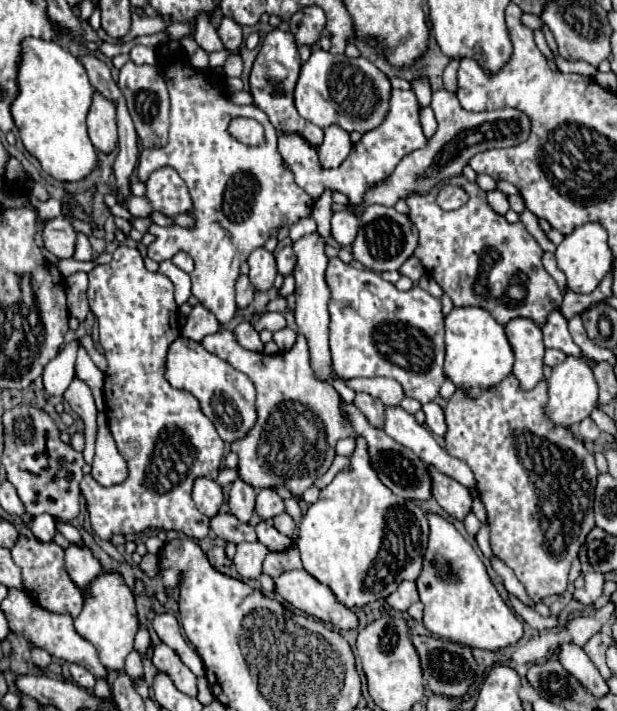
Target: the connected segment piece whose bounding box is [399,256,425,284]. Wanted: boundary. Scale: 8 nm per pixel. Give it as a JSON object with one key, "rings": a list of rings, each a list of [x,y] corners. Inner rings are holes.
{"rings":[[[411,256],[411,258],[409,258],[409,260],[399,268],[399,274],[401,274],[401,276],[411,278],[411,280],[413,280],[413,284],[417,284],[417,282],[419,282],[419,278],[425,274],[425,270],[423,270],[421,262],[419,262],[415,256]]]}

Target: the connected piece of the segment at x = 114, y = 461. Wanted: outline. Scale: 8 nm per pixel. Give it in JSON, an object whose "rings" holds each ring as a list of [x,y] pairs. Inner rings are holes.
{"rings":[[[99,412],[97,416],[97,442],[95,442],[95,460],[93,460],[93,472],[91,476],[101,486],[113,486],[121,484],[127,478],[127,462],[119,454],[111,432],[107,424],[107,416]]]}

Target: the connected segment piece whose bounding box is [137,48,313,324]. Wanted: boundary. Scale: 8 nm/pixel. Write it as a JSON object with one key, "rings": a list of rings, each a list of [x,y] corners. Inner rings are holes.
{"rings":[[[159,48],[157,54],[159,54],[159,64],[163,68],[161,72],[167,78],[167,88],[171,94],[169,142],[163,148],[141,152],[137,176],[141,182],[147,182],[149,174],[163,168],[163,166],[177,170],[177,174],[185,180],[191,200],[193,200],[193,208],[189,210],[189,214],[195,218],[195,228],[151,224],[149,232],[155,236],[155,240],[147,246],[147,256],[155,262],[163,262],[163,260],[171,260],[181,250],[187,252],[195,260],[195,270],[191,272],[193,296],[201,302],[201,306],[205,306],[219,320],[219,324],[227,324],[237,312],[235,282],[237,282],[241,262],[245,262],[249,258],[249,254],[253,250],[261,248],[269,238],[277,236],[277,232],[283,226],[289,228],[289,226],[297,224],[301,218],[311,216],[313,198],[295,184],[293,172],[283,166],[281,154],[277,150],[277,132],[271,126],[267,114],[263,114],[255,106],[237,106],[237,104],[229,102],[229,98],[223,92],[223,84],[221,84],[223,78],[211,78],[209,72],[195,70],[189,64],[189,58],[185,56],[183,50],[169,54],[167,48]],[[237,116],[255,118],[265,128],[267,142],[263,146],[253,148],[253,146],[245,146],[245,144],[237,142],[235,138],[231,138],[227,134],[227,124],[231,122],[231,118],[237,118]]]}

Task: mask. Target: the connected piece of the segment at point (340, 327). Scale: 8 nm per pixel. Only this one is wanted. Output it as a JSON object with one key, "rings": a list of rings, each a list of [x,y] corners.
{"rings":[[[339,258],[329,260],[327,286],[331,290],[331,356],[337,378],[387,376],[403,386],[405,396],[421,404],[435,400],[445,380],[441,302],[419,286],[399,292],[377,272],[357,270]]]}

